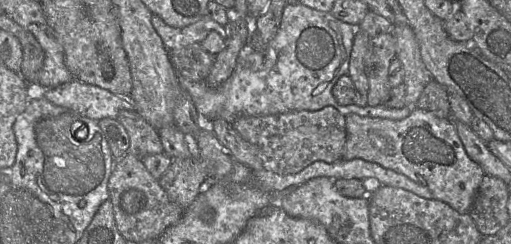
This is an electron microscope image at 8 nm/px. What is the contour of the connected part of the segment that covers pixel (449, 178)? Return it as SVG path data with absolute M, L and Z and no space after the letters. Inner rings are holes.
M414 107L402 120L348 114L345 116L345 129L342 159L361 158L401 173L427 187L432 199L447 203L461 214L469 213L485 174L467 155L452 120Z

